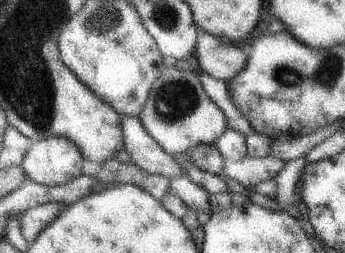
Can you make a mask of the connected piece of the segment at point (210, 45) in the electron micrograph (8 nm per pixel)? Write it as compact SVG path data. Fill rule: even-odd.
M200 30L193 61L197 68L211 77L229 83L247 65L248 49L243 43L233 43L226 37L217 37Z

